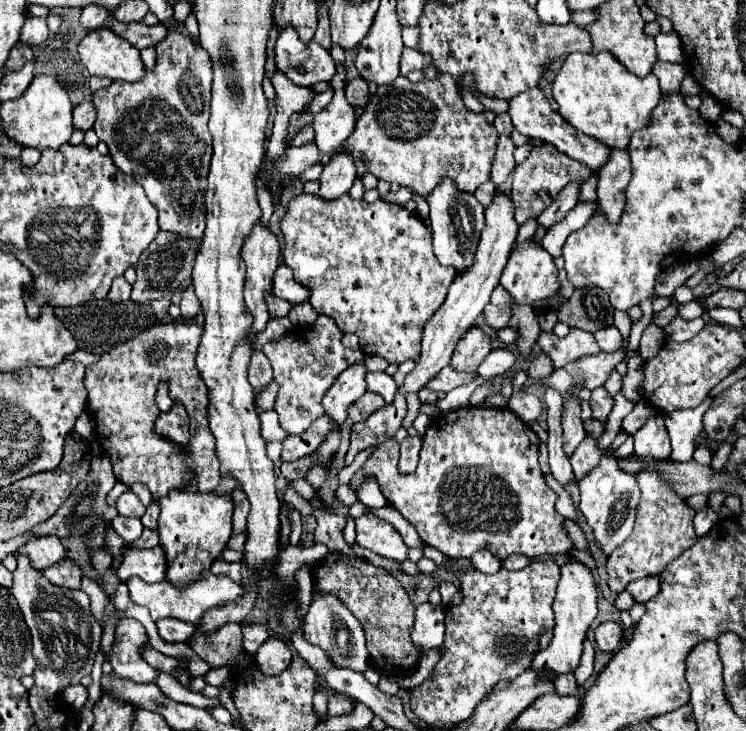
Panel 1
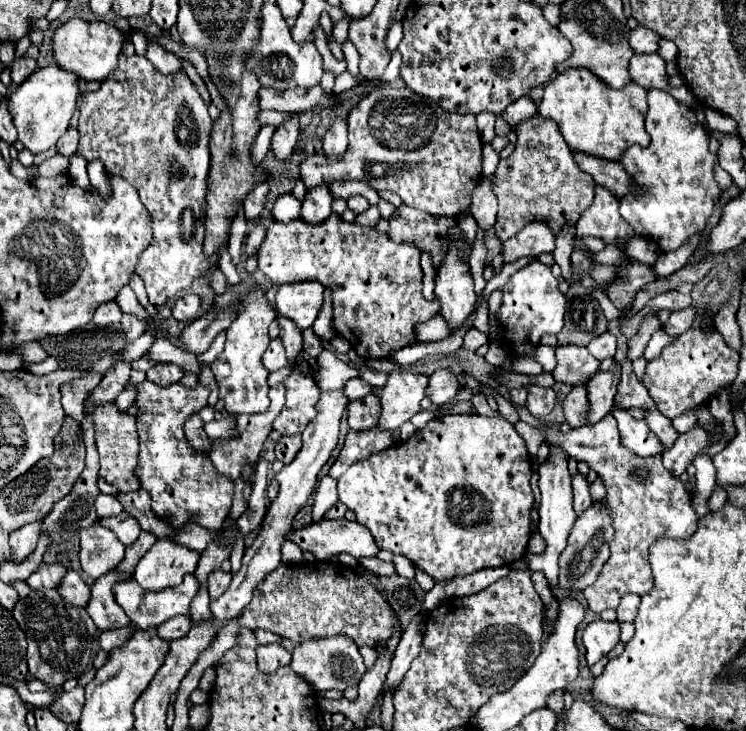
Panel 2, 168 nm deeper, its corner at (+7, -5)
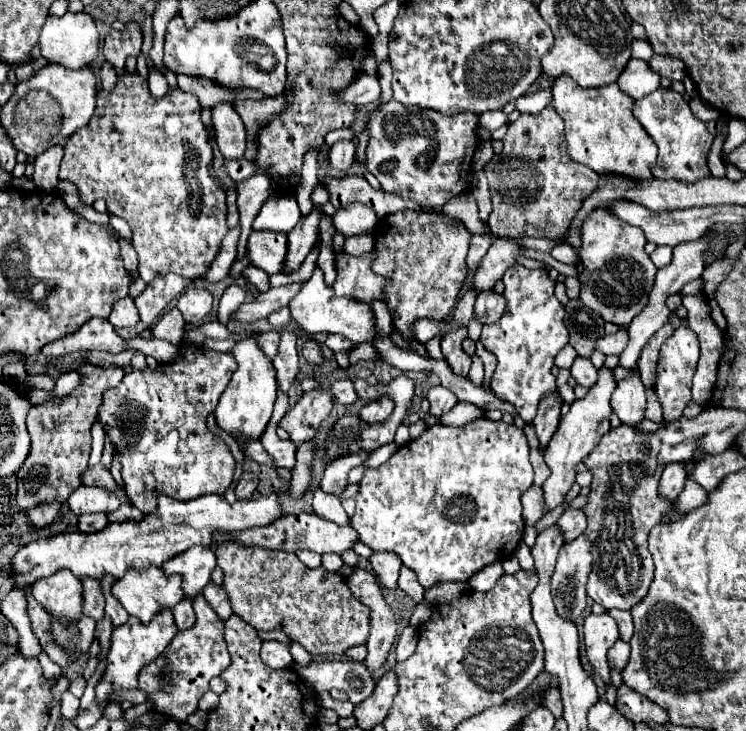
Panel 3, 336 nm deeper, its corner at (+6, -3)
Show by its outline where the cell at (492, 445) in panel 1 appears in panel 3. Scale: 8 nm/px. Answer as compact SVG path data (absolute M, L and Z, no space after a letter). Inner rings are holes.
M477 418L471 420L465 426L445 426L445 424L435 424L431 428L427 428L419 438L407 442L405 446L397 448L397 452L379 468L367 468L363 474L363 480L359 482L359 492L355 496L355 514L351 518L351 526L357 530L359 540L365 542L367 546L371 546L377 552L395 552L403 564L411 570L417 572L419 584L423 588L431 588L439 582L467 582L475 572L479 572L481 568L495 564L495 562L505 562L511 556L515 556L515 550L523 538L523 518L521 518L521 494L533 484L533 468L529 462L529 444L525 434L513 426L513 424L505 424L505 422L493 422L489 418Z

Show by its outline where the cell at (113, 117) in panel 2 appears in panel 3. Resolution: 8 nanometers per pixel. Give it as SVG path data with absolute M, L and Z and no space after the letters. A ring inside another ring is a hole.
M127 68L123 70L121 76L117 76L117 84L115 88L111 88L109 92L107 90L99 90L97 92L97 106L95 106L95 114L91 116L89 124L83 126L83 130L75 132L67 144L65 144L65 156L61 160L61 172L59 172L59 178L63 180L71 180L73 184L77 184L79 188L79 194L83 198L85 204L93 204L97 198L103 198L107 202L107 210L121 216L133 230L133 248L137 250L139 254L139 276L151 284L155 280L155 276L159 274L179 274L187 280L199 280L207 274L207 268L211 268L211 262L215 260L215 256L219 254L219 246L221 246L221 240L225 238L225 234L229 232L229 226L227 226L227 206L225 206L225 192L223 188L217 186L217 182L213 180L211 176L211 164L213 164L213 148L207 140L207 126L203 124L201 120L201 106L199 106L199 100L193 96L193 94L187 94L179 88L169 88L167 94L163 98L155 98L151 96L149 92L149 84L147 84L147 78L143 78L137 70L135 72L127 72Z

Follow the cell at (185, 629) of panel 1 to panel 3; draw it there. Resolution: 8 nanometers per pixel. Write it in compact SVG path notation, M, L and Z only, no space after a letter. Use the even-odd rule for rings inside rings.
M185 598L183 602L179 602L179 606L175 606L173 612L173 618L175 618L175 626L179 630L185 630L185 628L191 628L195 624L195 612L191 608L191 600Z

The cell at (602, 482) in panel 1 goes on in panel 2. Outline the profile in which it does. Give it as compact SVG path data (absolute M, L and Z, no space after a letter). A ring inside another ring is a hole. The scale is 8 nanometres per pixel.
M602 500L594 502L582 516L578 516L570 536L568 536L568 546L560 554L560 576L558 576L558 586L568 592L584 590L586 586L594 584L600 568L604 562L610 558L610 540L614 532L610 526L610 516L602 508Z

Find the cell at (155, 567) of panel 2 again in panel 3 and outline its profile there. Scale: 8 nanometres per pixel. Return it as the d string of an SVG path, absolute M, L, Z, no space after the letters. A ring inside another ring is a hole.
M193 546L191 550L169 558L161 568L167 576L181 574L185 578L185 594L193 598L211 580L211 572L215 568L215 554L211 548Z

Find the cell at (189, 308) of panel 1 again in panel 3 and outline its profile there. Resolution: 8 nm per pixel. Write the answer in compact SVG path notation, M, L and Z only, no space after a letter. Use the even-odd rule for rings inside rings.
M187 288L179 298L177 298L177 308L183 314L185 322L189 324L199 324L209 312L211 312L211 292L205 288Z

